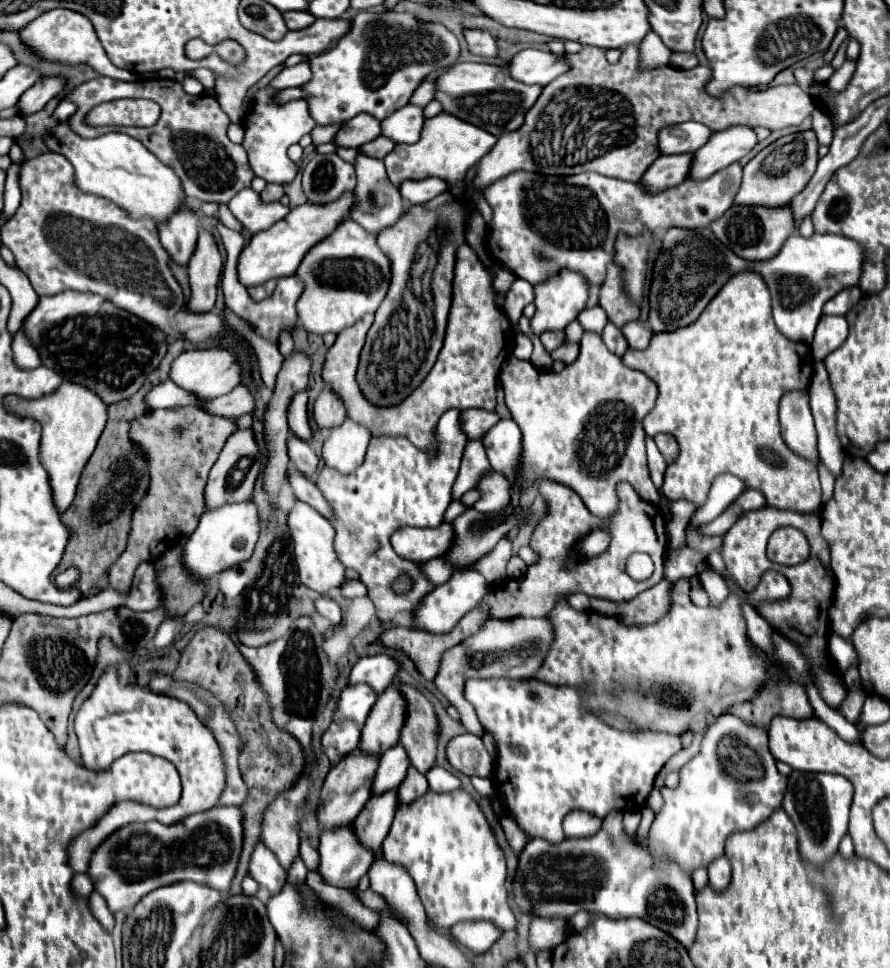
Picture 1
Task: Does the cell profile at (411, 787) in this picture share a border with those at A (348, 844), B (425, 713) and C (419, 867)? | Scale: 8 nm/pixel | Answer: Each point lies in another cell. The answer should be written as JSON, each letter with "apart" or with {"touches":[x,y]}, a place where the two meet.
{"A":"apart","B":{"touches":[417,768]},"C":{"touches":[411,800]}}

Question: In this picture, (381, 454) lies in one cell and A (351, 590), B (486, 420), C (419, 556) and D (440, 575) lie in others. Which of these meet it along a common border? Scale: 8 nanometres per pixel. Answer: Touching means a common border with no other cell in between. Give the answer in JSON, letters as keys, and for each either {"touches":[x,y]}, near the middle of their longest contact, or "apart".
{"A":{"touches":[365,585]},"B":{"touches":[460,427]},"C":{"touches":[401,528]},"D":{"touches":[424,575]}}

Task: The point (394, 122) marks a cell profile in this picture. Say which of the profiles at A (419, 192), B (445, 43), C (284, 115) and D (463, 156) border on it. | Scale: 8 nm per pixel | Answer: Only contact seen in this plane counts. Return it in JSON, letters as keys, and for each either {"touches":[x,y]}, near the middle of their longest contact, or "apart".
{"A":"apart","B":{"touches":[393,112]},"C":"apart","D":{"touches":[417,140]}}

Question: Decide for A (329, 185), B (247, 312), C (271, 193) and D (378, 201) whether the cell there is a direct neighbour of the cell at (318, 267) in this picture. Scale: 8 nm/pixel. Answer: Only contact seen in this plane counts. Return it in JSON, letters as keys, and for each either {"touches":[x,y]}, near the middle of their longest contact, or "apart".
{"A":"apart","B":{"touches":[298,298]},"C":"apart","D":{"touches":[361,226]}}

